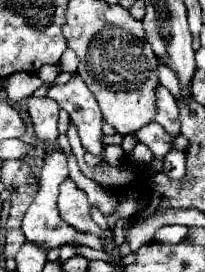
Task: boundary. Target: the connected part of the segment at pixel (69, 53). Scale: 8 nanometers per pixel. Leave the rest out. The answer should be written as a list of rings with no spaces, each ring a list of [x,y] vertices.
[[[67,48],[65,52],[62,54],[58,66],[61,72],[69,72],[75,73],[77,71],[79,65],[79,60],[75,54],[75,52]]]

